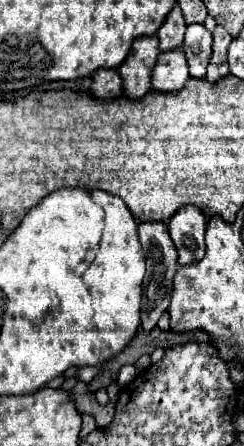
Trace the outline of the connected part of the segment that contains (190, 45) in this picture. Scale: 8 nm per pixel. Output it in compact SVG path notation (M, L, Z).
M192 24L186 28L182 50L190 66L190 76L204 78L212 56L212 34L204 28L204 24Z

